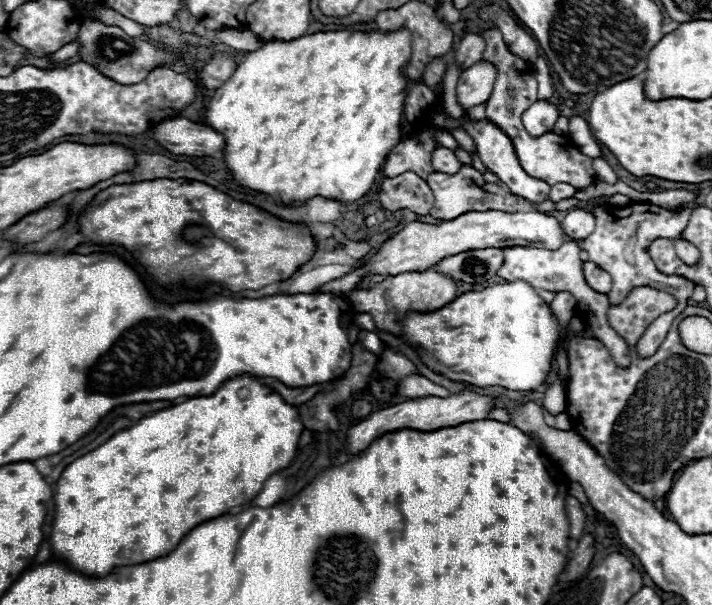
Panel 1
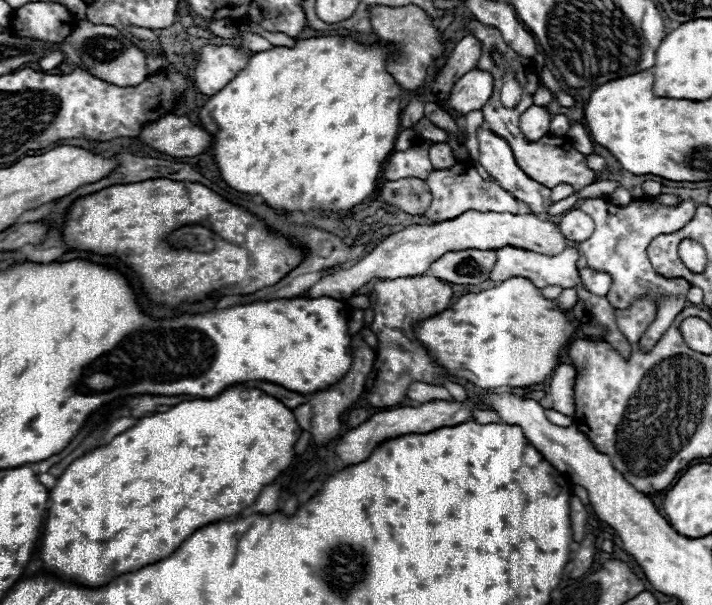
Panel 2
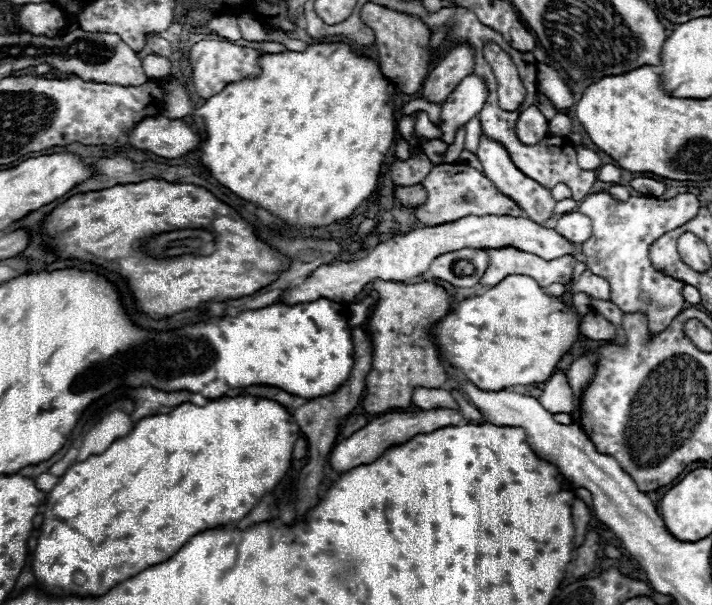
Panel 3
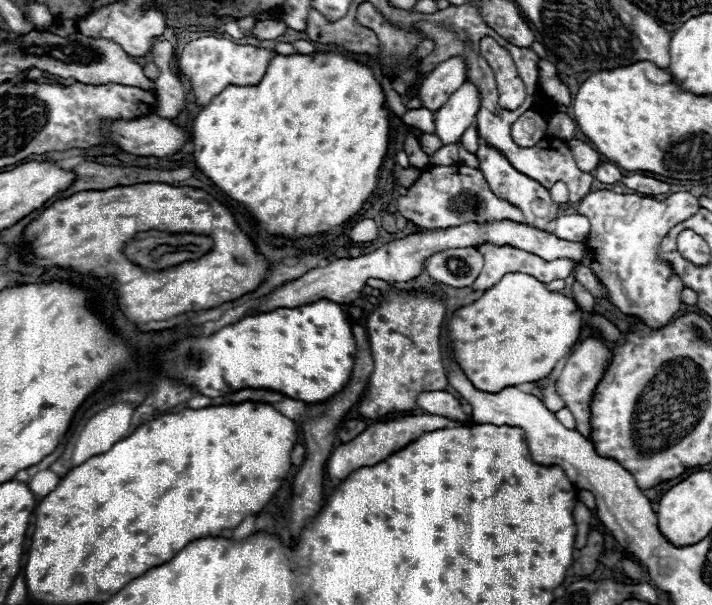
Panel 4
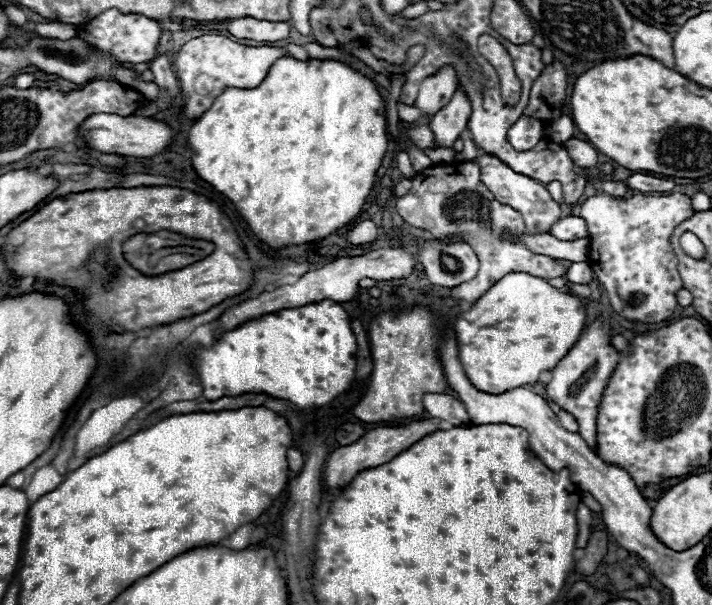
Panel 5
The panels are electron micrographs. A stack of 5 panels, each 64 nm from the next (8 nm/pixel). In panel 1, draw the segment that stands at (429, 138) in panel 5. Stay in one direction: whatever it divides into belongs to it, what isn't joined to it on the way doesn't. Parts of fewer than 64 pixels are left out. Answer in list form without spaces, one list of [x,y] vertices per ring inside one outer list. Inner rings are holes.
[[[438,146],[438,148],[432,152],[432,166],[434,166],[436,172],[454,174],[454,172],[458,172],[460,162],[458,162],[458,158],[454,156],[454,152],[452,152],[450,148]]]

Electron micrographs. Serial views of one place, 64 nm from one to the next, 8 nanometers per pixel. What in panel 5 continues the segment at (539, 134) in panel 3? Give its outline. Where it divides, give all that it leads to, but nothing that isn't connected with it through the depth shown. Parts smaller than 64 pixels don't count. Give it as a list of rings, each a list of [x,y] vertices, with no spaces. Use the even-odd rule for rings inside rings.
[[[528,116],[516,120],[516,124],[508,130],[508,142],[518,152],[530,150],[534,144],[538,144],[542,140],[542,136],[544,136],[542,122],[528,118]]]

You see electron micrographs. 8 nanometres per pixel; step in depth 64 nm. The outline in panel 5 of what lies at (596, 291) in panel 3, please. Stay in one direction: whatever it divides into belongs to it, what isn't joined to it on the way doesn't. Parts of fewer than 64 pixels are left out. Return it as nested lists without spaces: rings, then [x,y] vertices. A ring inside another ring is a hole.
[[[574,262],[566,270],[566,278],[574,284],[588,284],[594,278],[594,274],[586,262]]]

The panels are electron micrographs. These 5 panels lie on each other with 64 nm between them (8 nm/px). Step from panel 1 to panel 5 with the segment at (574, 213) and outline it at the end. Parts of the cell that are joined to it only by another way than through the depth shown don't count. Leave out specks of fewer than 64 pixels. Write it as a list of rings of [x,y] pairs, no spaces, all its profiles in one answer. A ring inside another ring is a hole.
[[[566,216],[550,228],[550,234],[558,236],[558,240],[578,240],[578,236],[588,236],[588,228],[582,218]]]

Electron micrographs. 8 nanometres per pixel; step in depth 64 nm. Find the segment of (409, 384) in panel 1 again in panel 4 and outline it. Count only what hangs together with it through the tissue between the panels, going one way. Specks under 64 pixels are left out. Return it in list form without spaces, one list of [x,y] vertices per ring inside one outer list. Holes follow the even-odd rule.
[[[422,392],[422,396],[418,396],[418,406],[428,414],[446,416],[460,424],[468,422],[464,414],[464,406],[460,404],[458,398],[454,398],[448,392]]]

